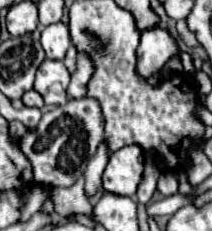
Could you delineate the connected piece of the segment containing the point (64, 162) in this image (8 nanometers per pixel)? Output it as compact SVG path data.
M94 98L68 100L64 106L58 106L52 112L46 112L40 124L28 130L18 146L22 154L30 160L34 180L48 188L72 186L78 178L84 176L86 164L94 158L98 144L102 142L102 112Z

